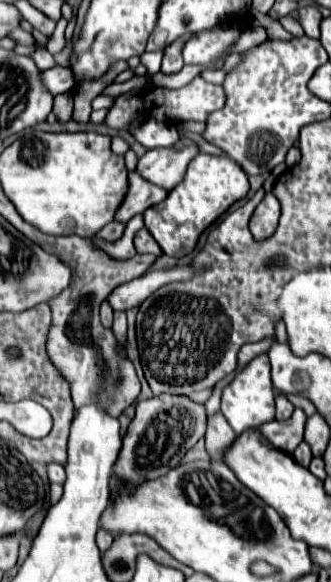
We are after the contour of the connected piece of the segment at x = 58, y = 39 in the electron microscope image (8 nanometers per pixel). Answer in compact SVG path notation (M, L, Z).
M63 17L57 22L55 31L53 35L50 36L49 42L47 43L47 50L51 54L56 54L65 47L65 29L67 25L68 21Z

